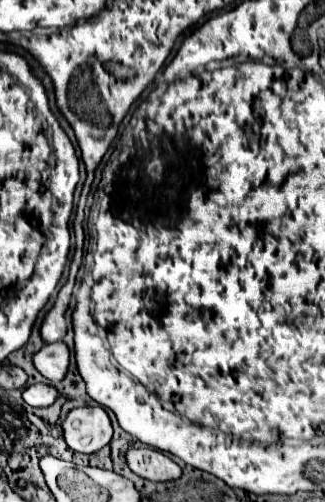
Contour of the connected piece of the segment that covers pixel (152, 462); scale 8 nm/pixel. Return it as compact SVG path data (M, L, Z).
M149 447L129 449L127 465L139 477L155 481L155 483L177 481L183 475L181 467L175 461L171 461L165 453L161 453L157 449L149 449Z

